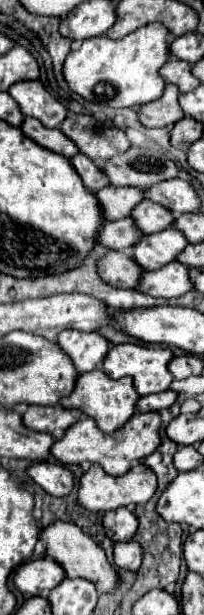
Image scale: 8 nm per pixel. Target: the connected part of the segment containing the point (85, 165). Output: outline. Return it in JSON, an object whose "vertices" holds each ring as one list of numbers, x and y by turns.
{"vertices":[[76,154,70,158,70,164,74,166,74,170,78,172,78,176,82,178,86,190,90,192,98,192,100,188,108,186,108,180,106,180,106,174,84,154]]}

